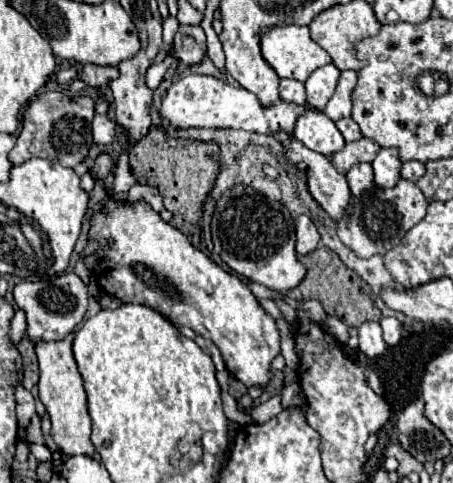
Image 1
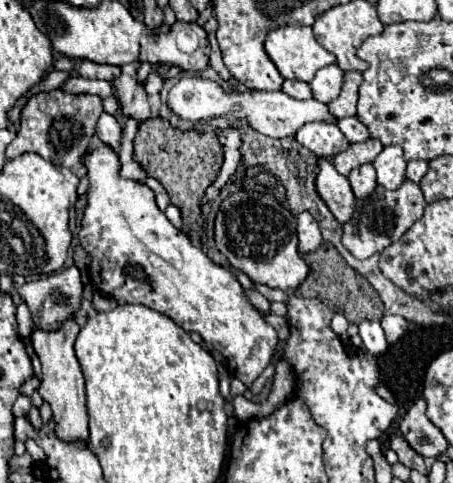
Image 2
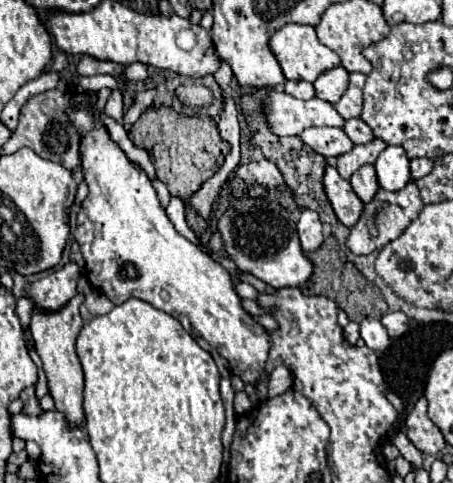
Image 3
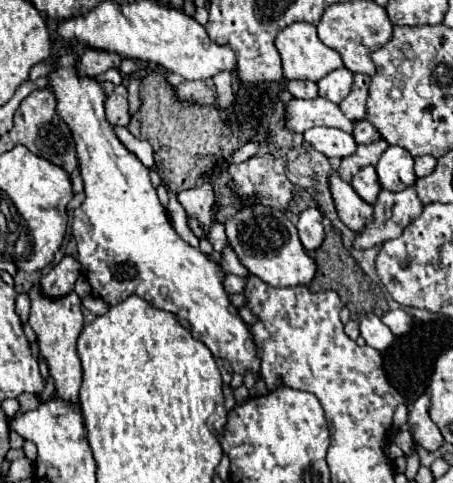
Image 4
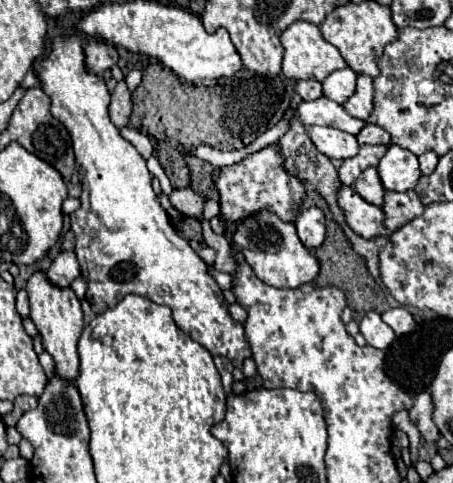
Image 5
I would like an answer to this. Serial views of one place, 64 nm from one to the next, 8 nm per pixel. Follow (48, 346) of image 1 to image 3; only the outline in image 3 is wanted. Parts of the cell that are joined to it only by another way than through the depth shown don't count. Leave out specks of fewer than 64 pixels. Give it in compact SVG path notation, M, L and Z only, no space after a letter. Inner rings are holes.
M77 294L74 300L70 300L60 312L54 314L44 314L40 310L34 310L32 314L32 322L30 322L30 332L34 338L34 348L44 364L44 372L48 378L48 392L54 398L56 410L64 414L64 418L76 426L82 428L84 426L84 374L82 374L82 366L80 360L76 356L74 350L74 342L76 336L83 327L83 320L78 314L78 306L84 302L84 296Z

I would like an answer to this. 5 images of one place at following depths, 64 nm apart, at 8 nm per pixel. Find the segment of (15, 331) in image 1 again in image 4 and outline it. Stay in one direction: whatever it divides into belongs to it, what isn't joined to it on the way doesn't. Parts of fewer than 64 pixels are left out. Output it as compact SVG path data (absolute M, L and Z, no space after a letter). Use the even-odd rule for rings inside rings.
M20 294L16 298L16 314L20 316L22 322L28 322L28 314L30 314L30 298L28 298L28 294Z

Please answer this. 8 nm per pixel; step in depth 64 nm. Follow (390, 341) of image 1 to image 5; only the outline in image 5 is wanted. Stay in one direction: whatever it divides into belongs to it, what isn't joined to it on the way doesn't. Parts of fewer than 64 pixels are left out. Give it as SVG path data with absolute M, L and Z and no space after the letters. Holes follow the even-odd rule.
M402 306L384 312L384 314L382 314L382 320L384 320L384 322L386 322L398 336L412 332L414 326L416 326L412 314L410 314L406 308L402 308Z

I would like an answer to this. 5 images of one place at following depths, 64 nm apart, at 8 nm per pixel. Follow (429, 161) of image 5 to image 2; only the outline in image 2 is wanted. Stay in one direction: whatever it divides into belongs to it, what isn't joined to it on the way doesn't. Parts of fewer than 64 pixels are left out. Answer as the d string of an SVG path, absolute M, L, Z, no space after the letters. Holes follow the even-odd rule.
M412 160L412 162L408 162L406 178L412 180L412 182L420 182L422 176L426 174L426 170L428 170L428 162L426 160Z

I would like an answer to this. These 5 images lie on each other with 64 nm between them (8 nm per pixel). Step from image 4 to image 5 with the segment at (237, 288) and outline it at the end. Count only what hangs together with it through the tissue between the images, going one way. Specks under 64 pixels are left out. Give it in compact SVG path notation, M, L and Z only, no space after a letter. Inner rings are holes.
M210 268L210 274L216 278L218 286L222 290L232 290L234 288L234 276L232 274L224 274L224 272L216 272L214 268Z

